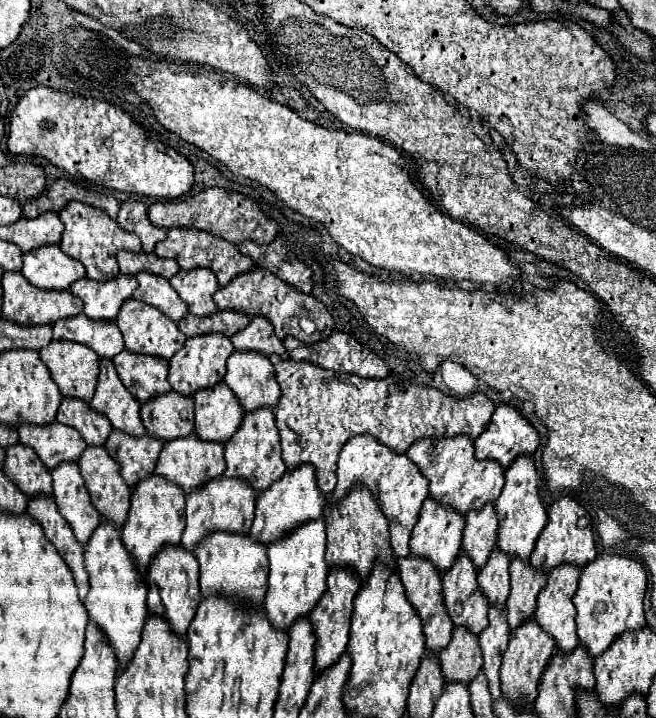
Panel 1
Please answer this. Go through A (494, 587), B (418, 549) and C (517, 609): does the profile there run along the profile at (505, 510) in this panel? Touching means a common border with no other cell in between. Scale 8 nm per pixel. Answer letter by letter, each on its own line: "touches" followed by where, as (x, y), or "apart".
A: touches (503, 551)
B: apart
C: touches (521, 558)

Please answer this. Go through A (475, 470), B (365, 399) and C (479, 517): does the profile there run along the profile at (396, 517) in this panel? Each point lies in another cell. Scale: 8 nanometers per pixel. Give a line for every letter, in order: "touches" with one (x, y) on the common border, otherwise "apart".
A: touches (420, 471)
B: touches (355, 435)
C: apart

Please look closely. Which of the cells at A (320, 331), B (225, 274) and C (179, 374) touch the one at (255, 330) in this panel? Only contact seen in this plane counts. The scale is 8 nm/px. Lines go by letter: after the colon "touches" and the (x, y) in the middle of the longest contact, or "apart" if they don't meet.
A: touches (271, 324)
B: apart
C: touches (232, 343)

